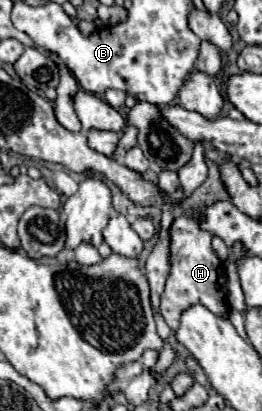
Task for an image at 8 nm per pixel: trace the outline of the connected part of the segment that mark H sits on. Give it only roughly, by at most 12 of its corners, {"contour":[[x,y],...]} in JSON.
{"contour":[[178,216],[160,312],[176,330],[202,304],[228,316],[212,234]]}

